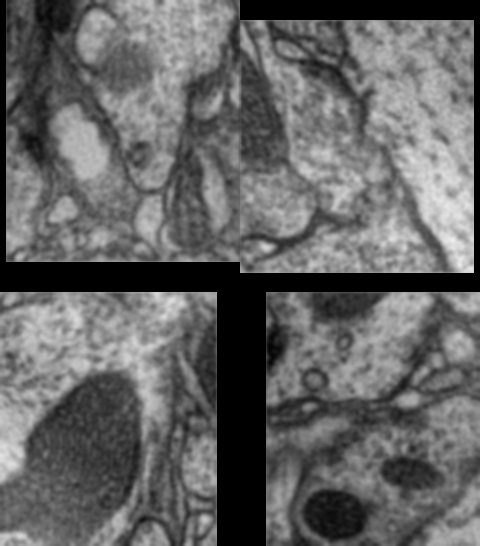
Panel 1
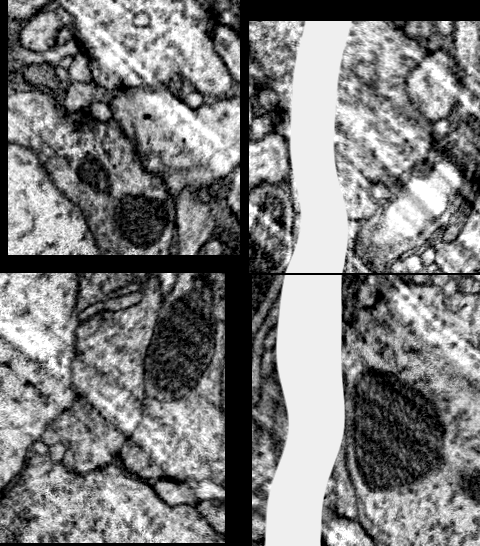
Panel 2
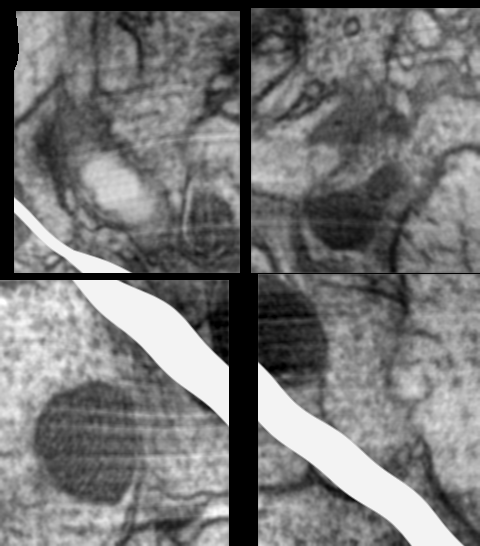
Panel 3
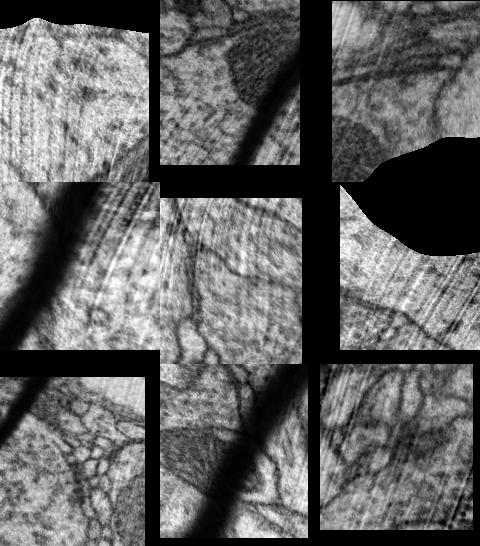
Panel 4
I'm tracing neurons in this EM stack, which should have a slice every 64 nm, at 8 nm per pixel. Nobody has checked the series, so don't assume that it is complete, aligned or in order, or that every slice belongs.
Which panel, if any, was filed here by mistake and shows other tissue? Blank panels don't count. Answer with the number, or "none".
none

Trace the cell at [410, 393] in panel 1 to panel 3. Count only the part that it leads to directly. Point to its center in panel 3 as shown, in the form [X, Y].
[404, 105]

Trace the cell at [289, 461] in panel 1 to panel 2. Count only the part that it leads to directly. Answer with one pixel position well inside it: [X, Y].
[194, 224]

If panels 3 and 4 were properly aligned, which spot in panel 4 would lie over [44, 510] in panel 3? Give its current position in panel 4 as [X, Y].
[218, 112]

